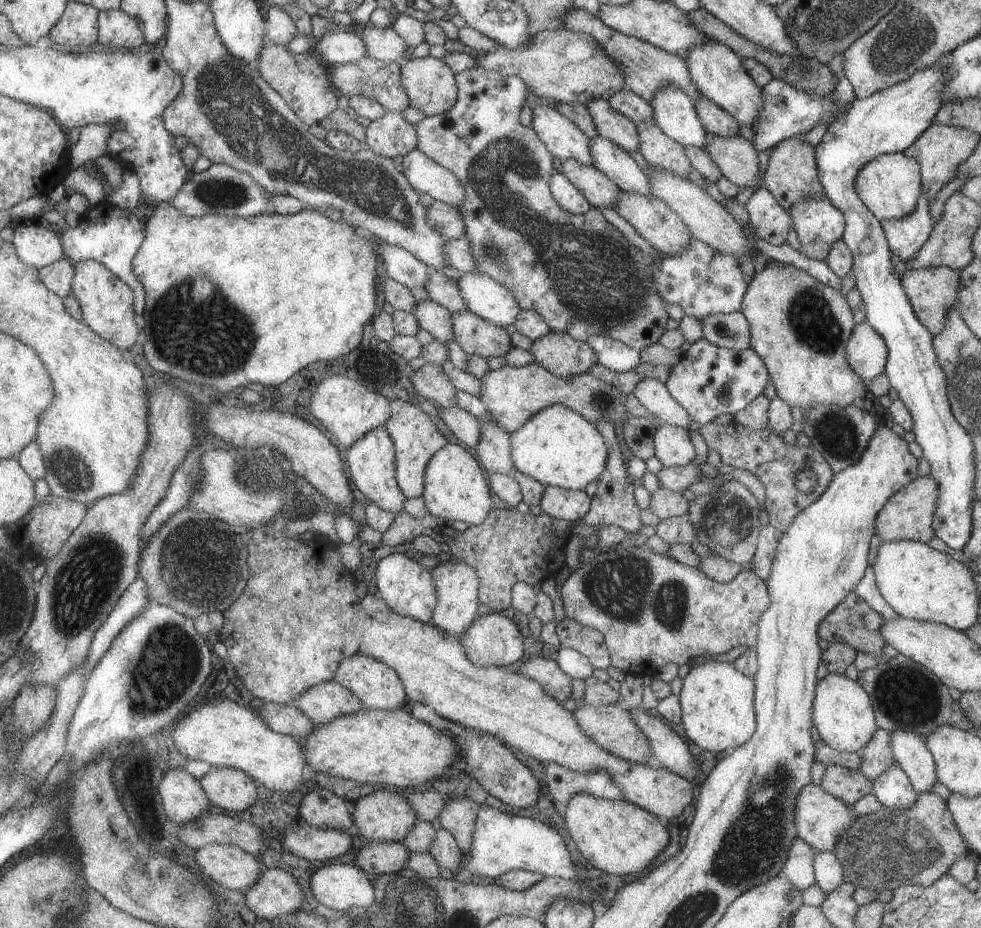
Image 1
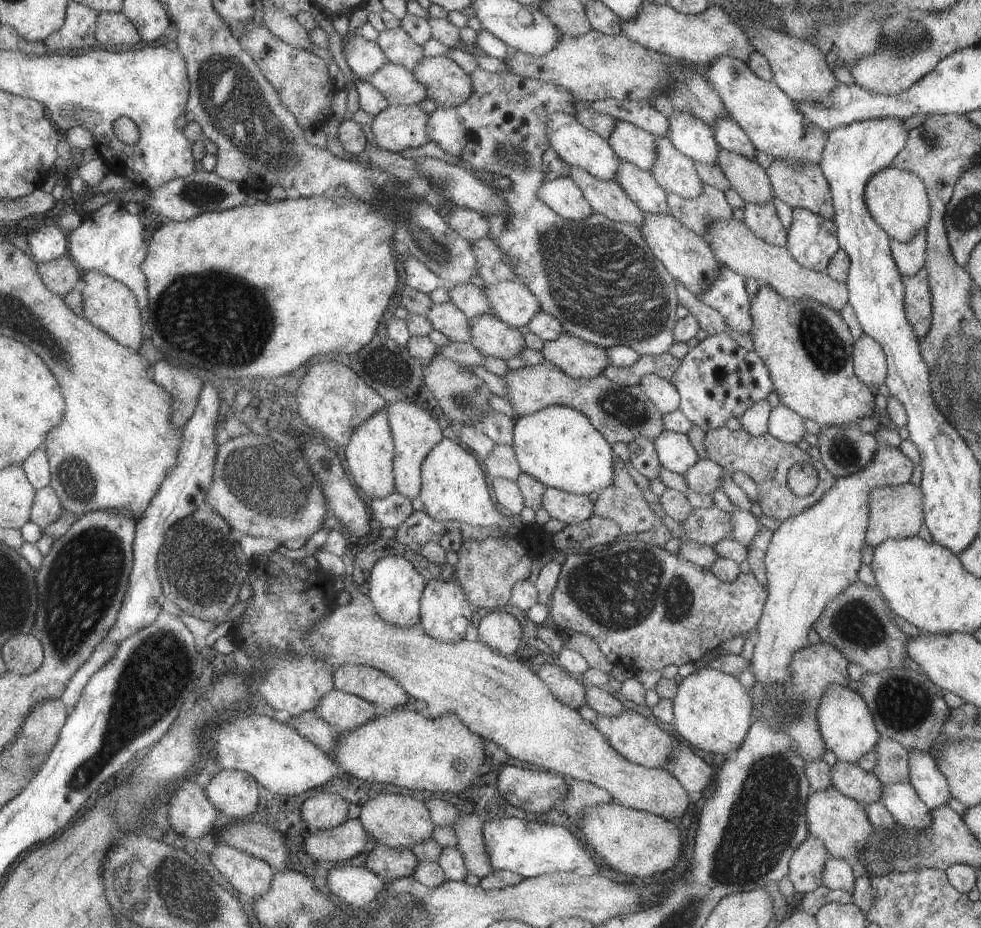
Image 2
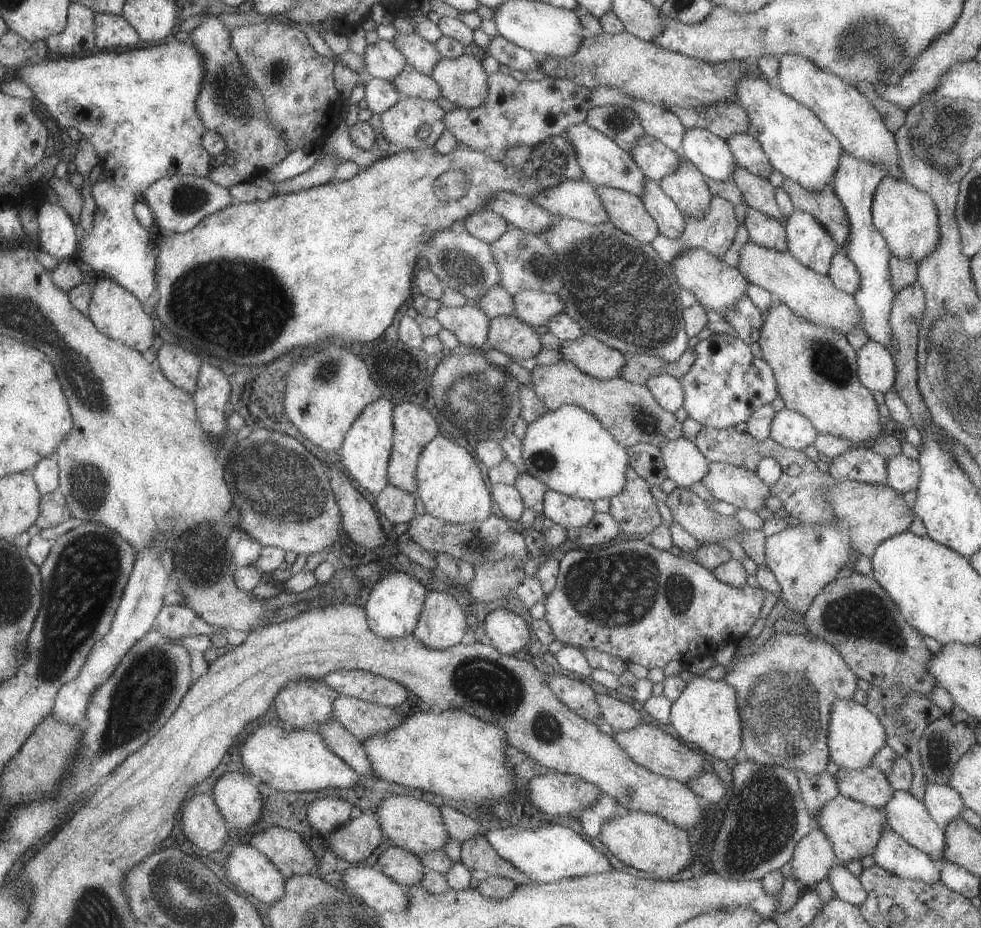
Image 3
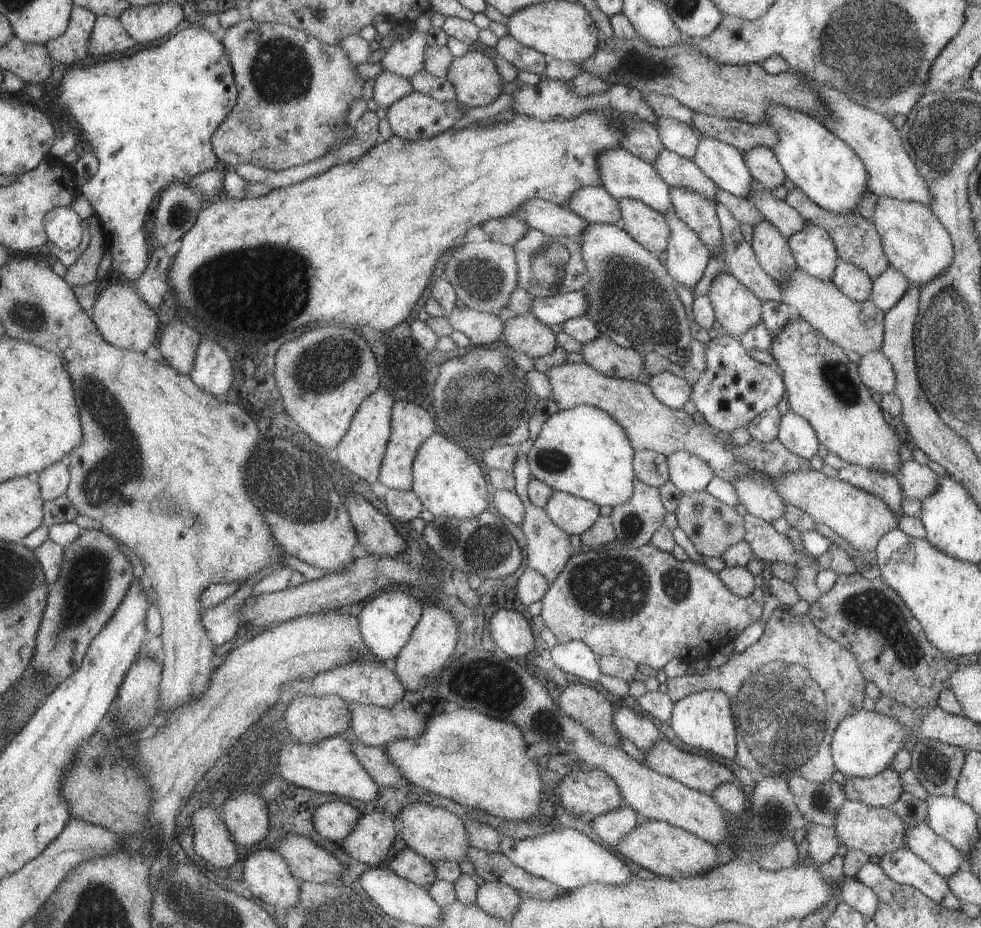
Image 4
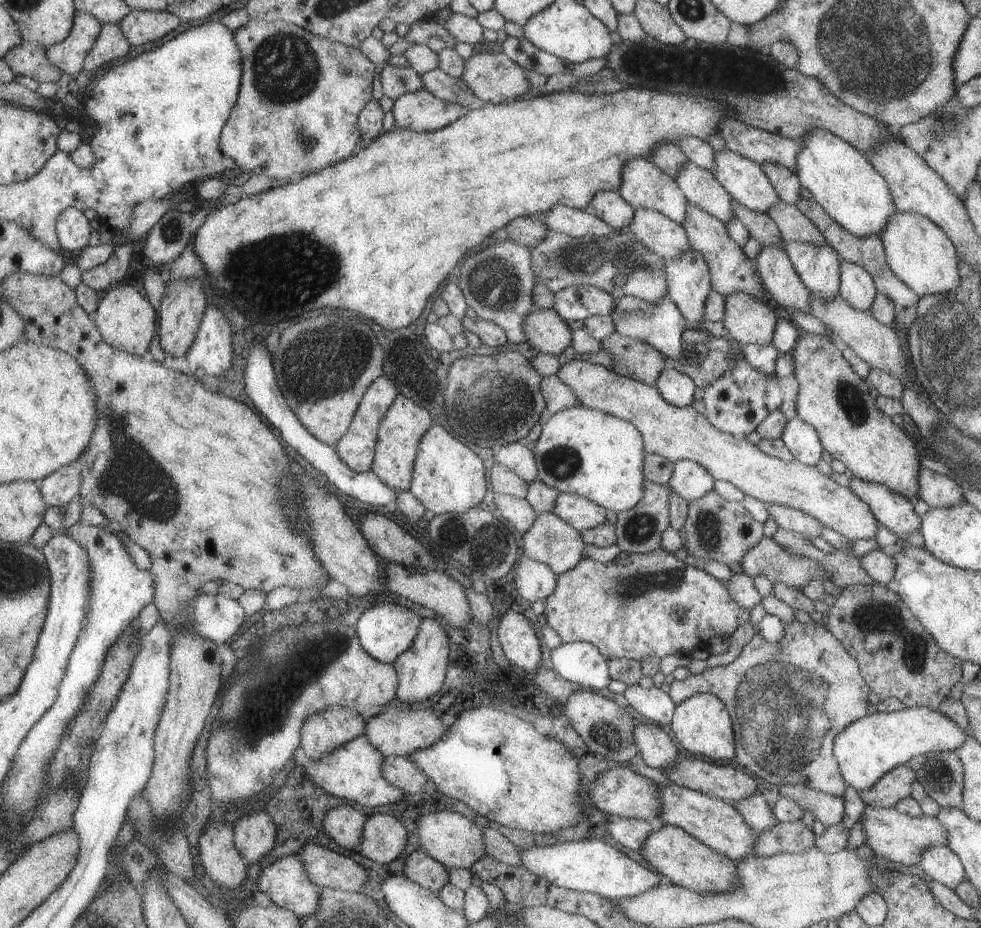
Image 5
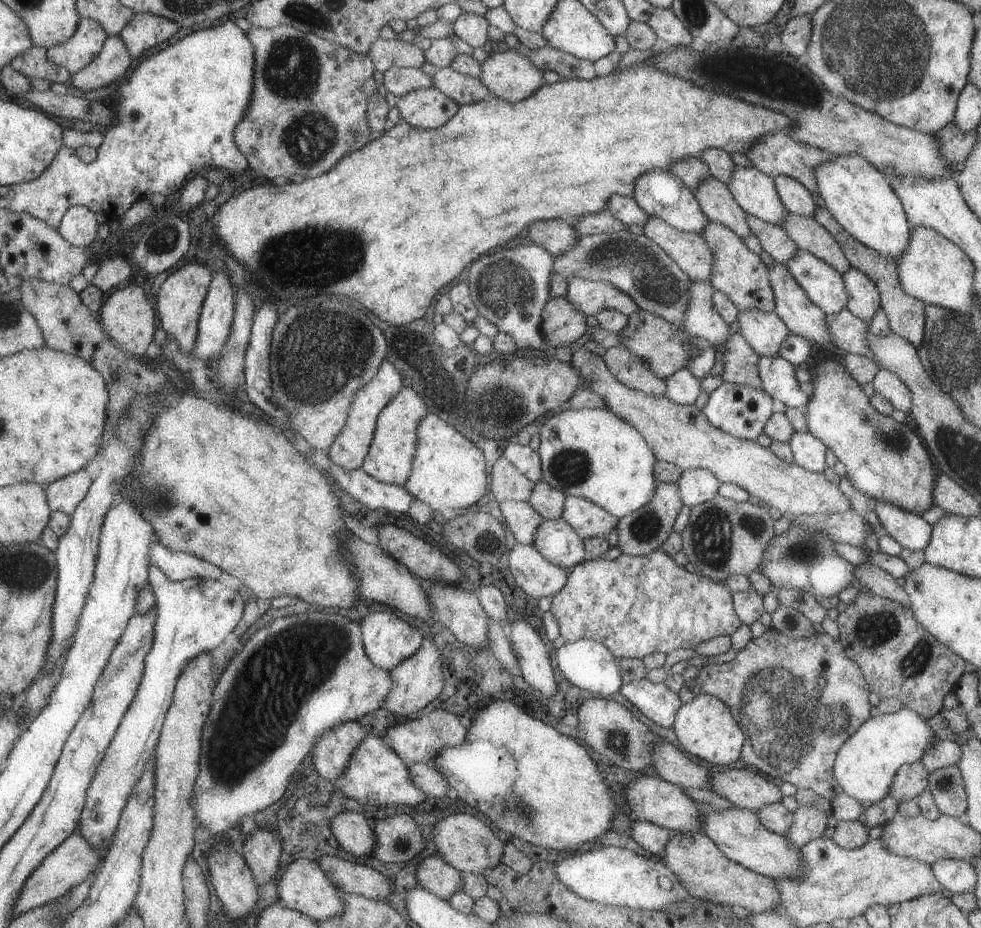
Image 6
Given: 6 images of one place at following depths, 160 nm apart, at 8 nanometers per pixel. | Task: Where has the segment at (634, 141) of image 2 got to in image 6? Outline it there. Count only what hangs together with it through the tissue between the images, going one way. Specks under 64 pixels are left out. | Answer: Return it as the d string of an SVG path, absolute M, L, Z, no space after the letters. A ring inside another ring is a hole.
M709 175L699 182L692 193L701 212L709 221L722 224L739 238L750 232L745 222L746 214L739 208L729 189L722 182Z

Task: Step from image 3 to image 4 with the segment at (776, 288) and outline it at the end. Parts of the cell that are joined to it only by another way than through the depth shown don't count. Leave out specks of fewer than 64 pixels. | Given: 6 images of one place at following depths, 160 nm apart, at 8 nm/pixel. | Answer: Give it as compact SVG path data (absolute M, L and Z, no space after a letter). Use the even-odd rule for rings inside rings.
M799 267L789 271L786 279L778 285L780 300L790 307L794 314L806 320L811 328L844 351L853 350L863 356L866 352L880 348L884 333L884 312L881 312L870 298L861 302L851 300L839 292L831 279L819 280Z

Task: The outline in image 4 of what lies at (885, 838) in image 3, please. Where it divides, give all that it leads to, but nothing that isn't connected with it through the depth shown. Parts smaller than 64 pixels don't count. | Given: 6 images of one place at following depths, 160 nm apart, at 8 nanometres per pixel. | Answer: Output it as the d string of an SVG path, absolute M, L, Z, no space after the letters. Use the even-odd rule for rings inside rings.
M907 847L883 853L878 865L897 884L911 885L927 898L948 909L960 909L961 902L948 889L945 879L939 876L924 860Z

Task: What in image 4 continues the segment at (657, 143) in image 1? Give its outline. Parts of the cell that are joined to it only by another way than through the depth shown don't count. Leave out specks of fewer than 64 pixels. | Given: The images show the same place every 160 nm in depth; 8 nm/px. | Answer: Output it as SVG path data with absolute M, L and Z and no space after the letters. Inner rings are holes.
M669 187L668 193L677 218L697 234L713 257L712 254L718 251L722 243L716 217L717 202L683 187Z

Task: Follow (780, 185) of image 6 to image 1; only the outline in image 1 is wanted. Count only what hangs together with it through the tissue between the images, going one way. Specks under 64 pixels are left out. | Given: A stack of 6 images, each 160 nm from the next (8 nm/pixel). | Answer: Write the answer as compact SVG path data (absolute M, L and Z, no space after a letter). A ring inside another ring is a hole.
M701 94L697 95L692 102L699 122L703 125L707 133L722 137L739 135L738 122L728 112L718 107L712 100Z

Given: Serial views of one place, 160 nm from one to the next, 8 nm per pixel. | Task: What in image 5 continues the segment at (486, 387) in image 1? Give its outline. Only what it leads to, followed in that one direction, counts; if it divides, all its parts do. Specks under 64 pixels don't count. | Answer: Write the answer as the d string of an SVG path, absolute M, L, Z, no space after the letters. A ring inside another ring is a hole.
M577 356L560 366L554 375L569 387L578 404L582 407L595 409L630 422L641 435L644 453L662 456L672 463L683 459L692 460L705 468L714 480L730 482L745 495L752 496L762 503L773 503L799 509L818 520L822 526L838 532L848 541L871 539L879 526L869 506L857 495L854 495L849 487L843 487L834 482L815 466L804 465L797 461L792 463L780 461L778 458L763 454L755 445L745 440L743 436L734 437L729 433L718 431L709 424L704 415L697 413L691 405L676 407L665 402L655 385L649 386L639 381L632 381L630 378L620 377L611 369L591 364L585 357Z

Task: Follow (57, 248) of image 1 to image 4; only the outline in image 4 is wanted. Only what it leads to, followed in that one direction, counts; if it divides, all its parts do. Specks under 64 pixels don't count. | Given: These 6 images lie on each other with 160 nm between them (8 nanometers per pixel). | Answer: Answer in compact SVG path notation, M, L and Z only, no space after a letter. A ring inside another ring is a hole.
M55 207L45 215L49 240L64 251L75 251L79 248L85 225L86 221L70 207Z

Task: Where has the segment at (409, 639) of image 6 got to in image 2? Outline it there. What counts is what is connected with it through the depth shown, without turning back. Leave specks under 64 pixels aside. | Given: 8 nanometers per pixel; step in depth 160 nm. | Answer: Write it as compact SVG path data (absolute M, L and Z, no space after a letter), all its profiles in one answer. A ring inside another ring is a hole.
M389 554L378 559L369 578L370 597L376 611L388 622L397 626L411 628L422 622L422 599L428 581L407 558Z

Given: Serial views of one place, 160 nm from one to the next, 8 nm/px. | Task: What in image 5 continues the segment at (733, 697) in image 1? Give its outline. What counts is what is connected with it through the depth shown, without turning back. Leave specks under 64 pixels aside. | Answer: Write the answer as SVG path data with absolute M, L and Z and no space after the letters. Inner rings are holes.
M711 693L691 695L674 706L671 730L686 754L697 754L714 760L734 758L734 732L725 705Z

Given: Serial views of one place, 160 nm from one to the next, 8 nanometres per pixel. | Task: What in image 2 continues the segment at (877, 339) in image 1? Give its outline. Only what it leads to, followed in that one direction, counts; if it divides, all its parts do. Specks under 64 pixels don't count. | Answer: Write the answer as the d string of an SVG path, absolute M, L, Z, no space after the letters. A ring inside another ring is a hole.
M862 333L853 341L852 363L855 376L867 386L877 387L886 377L886 358L881 345Z

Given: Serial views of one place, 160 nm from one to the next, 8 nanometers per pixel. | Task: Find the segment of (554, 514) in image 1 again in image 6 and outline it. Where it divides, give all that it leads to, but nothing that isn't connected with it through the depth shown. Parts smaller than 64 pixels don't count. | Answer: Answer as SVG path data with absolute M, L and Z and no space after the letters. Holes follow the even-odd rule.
M566 495L564 498L561 518L582 539L594 536L607 537L618 519L594 502L571 495Z

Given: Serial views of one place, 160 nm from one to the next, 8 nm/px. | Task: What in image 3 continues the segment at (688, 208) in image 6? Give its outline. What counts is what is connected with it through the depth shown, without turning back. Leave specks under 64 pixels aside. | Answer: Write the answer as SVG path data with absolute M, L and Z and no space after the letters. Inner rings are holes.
M584 122L566 126L561 136L568 140L577 164L582 170L583 178L591 185L621 189L639 198L641 193L644 194L644 174L637 168L629 153L619 148L613 140L602 135L598 130L587 126Z

